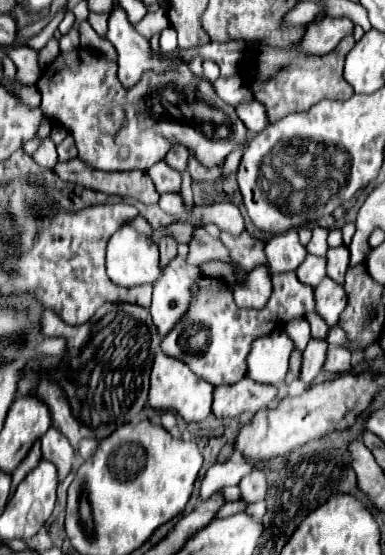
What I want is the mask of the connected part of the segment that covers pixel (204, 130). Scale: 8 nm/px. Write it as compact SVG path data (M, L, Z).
M84 48L60 52L58 58L42 70L36 82L42 94L42 114L72 132L78 158L106 172L146 172L160 154L152 154L152 134L182 144L206 168L222 164L234 146L248 140L248 130L234 108L220 100L212 84L194 78L182 62L178 72L162 78L142 78L134 90L122 90L116 76L116 62L96 58Z

